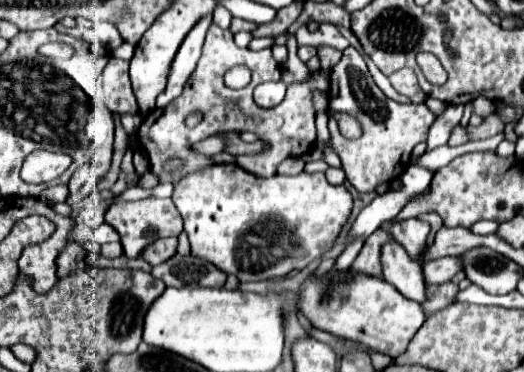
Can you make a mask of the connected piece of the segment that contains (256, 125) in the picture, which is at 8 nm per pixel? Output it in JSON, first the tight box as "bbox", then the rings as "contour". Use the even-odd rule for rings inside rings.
{"bbox":[138,25,328,183],"contour":[[[210,25],[202,49],[202,57],[198,61],[196,71],[190,75],[182,95],[174,99],[166,109],[154,109],[150,111],[150,117],[146,115],[142,119],[142,125],[138,129],[138,141],[144,147],[148,159],[150,159],[150,171],[158,175],[158,179],[176,183],[182,177],[200,171],[204,167],[214,165],[214,161],[208,155],[202,155],[192,149],[194,143],[204,141],[206,137],[220,135],[220,133],[242,133],[242,131],[254,131],[260,135],[260,139],[268,141],[272,147],[260,155],[246,155],[246,157],[236,157],[238,165],[250,173],[256,173],[258,177],[270,177],[276,173],[276,165],[284,161],[286,157],[298,157],[308,153],[312,149],[318,133],[316,133],[316,123],[314,123],[314,107],[312,107],[312,87],[326,87],[324,83],[328,81],[324,73],[316,73],[316,83],[294,83],[286,89],[286,97],[280,105],[272,109],[262,109],[254,103],[252,91],[256,85],[264,81],[278,81],[282,75],[278,61],[272,55],[272,49],[262,49],[262,51],[250,51],[250,49],[240,49],[234,43],[234,35],[230,29],[220,29],[218,25]],[[244,65],[252,71],[252,81],[244,89],[228,89],[224,83],[224,75],[228,69]],[[192,113],[202,113],[202,121],[196,127],[186,127],[186,117]],[[178,155],[186,159],[186,165],[180,171],[166,173],[162,169],[162,163]]]}

